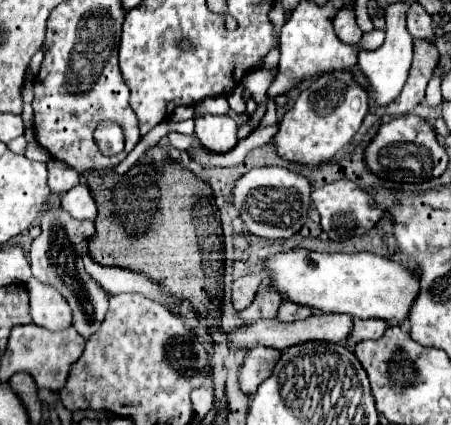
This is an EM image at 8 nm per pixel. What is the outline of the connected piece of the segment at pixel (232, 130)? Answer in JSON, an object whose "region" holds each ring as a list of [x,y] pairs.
{"region":[[[204,115],[196,119],[194,135],[212,153],[228,153],[238,143],[238,127],[228,115]]]}

